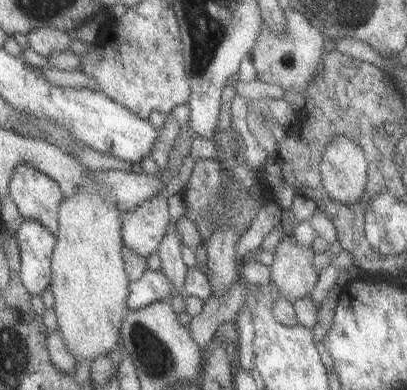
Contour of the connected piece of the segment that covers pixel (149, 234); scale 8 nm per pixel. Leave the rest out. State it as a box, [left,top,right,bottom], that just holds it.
[119,190,170,257]

